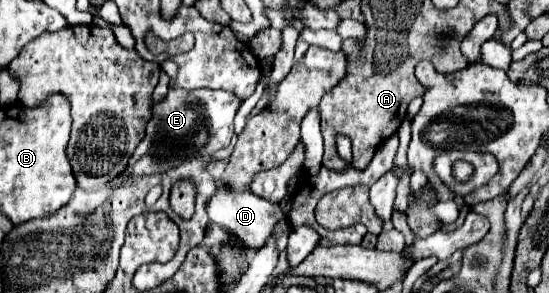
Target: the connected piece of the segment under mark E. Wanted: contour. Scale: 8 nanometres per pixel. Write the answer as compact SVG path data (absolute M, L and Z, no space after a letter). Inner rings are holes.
M171 89L167 99L153 105L153 117L147 123L147 135L135 149L129 165L125 171L131 173L163 173L171 167L183 163L185 159L197 155L213 155L215 151L227 147L233 137L233 117L239 111L241 101L227 93L227 91L185 91L185 89ZM199 123L207 129L207 139L203 145L195 145L197 127ZM181 141L181 143L175 143Z

